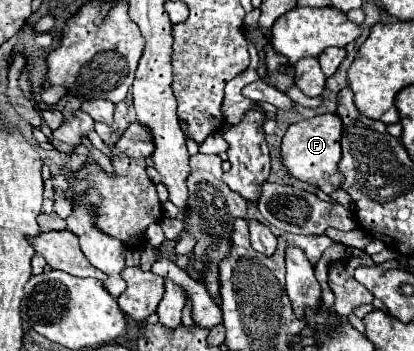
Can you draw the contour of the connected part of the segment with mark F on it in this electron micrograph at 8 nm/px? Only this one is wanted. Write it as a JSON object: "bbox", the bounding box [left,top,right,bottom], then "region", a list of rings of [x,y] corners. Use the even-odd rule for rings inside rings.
{"bbox":[282,113,342,193],"region":[[[336,113],[316,115],[312,119],[290,125],[282,139],[282,159],[290,175],[294,175],[300,181],[308,181],[324,193],[332,193],[342,183],[342,175],[338,171],[338,161],[342,157],[340,133],[342,121]]]}

